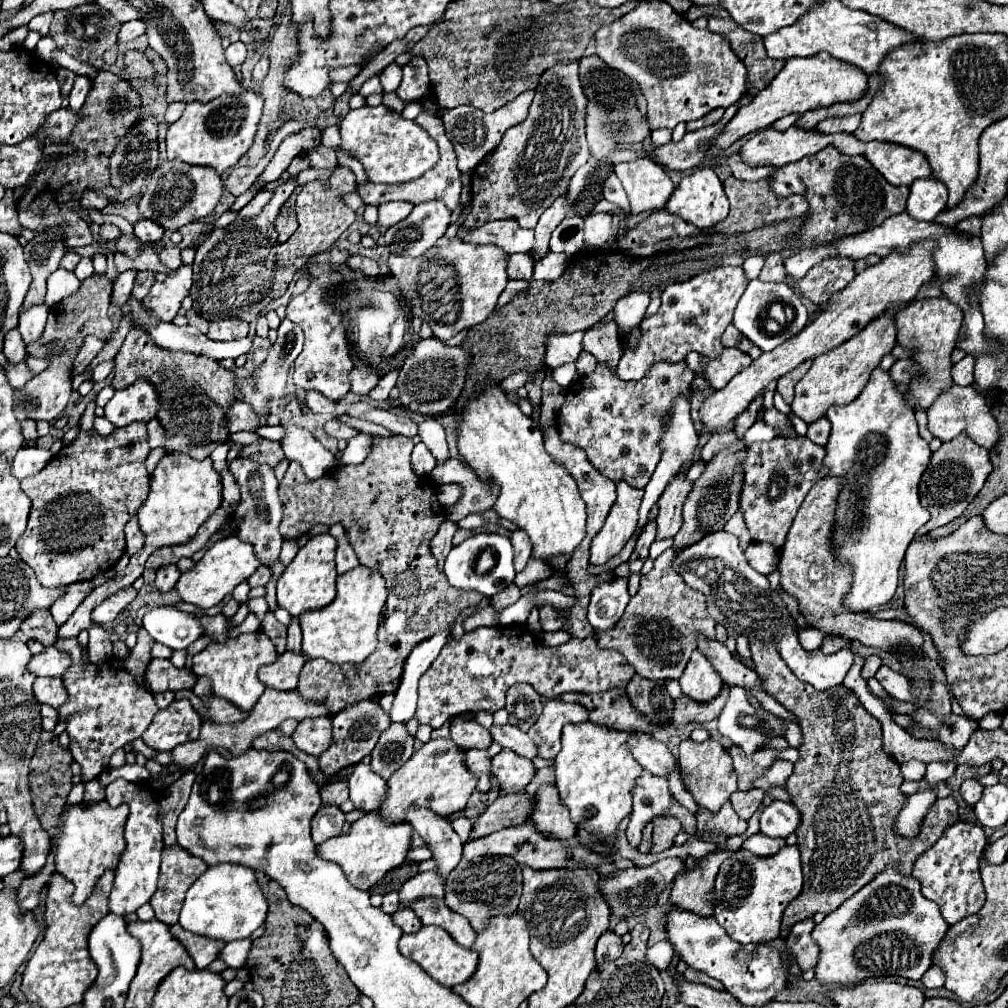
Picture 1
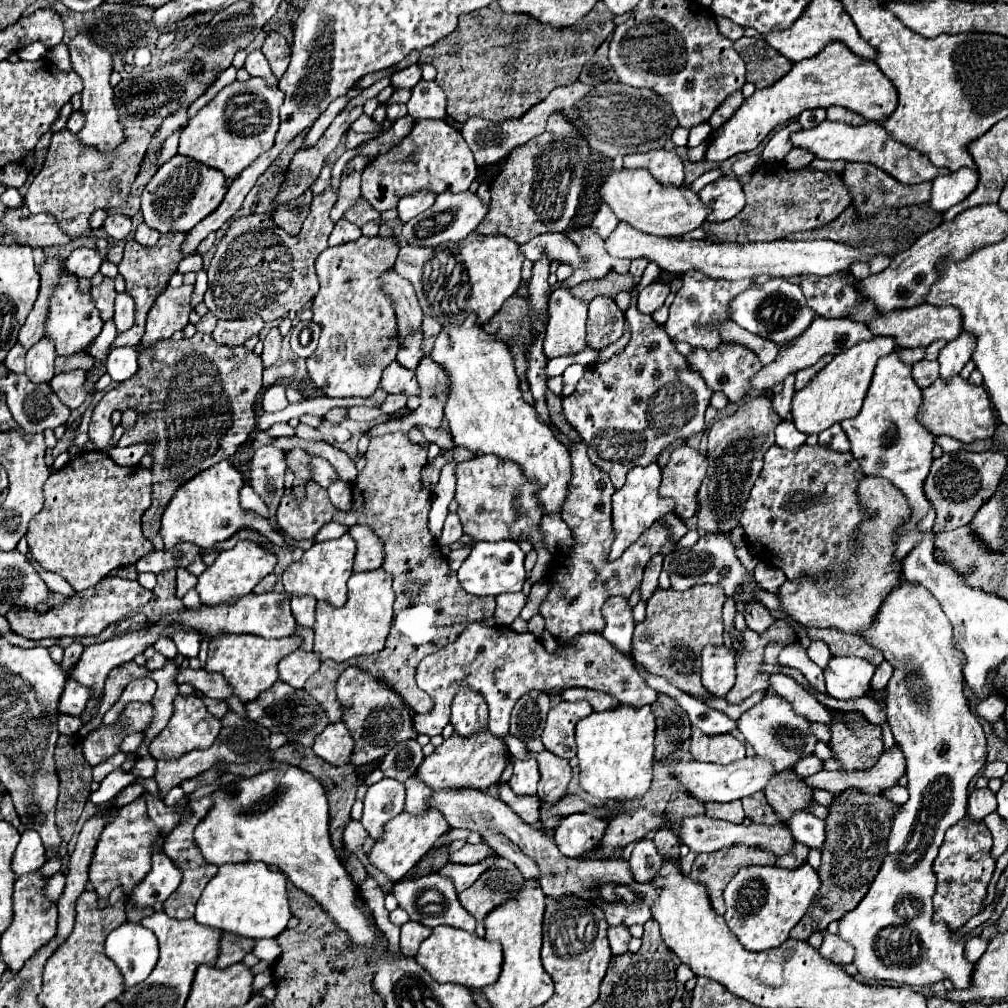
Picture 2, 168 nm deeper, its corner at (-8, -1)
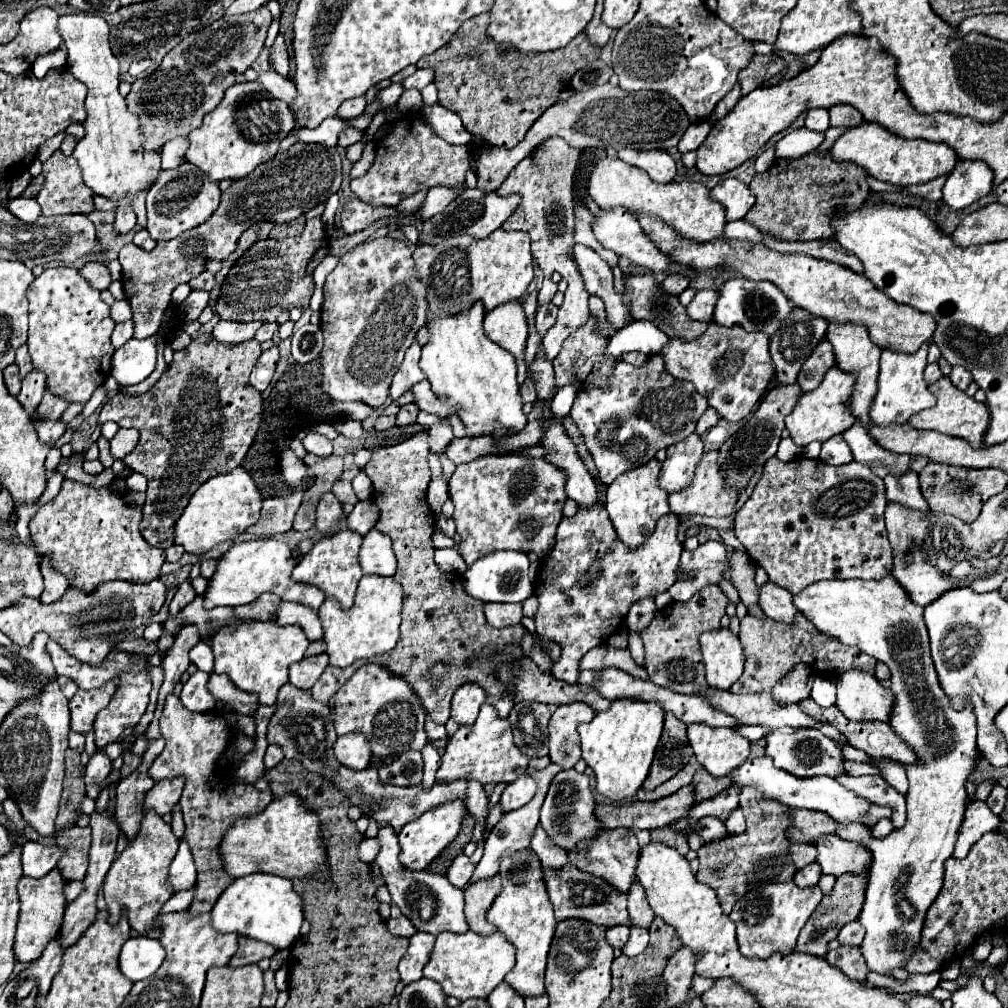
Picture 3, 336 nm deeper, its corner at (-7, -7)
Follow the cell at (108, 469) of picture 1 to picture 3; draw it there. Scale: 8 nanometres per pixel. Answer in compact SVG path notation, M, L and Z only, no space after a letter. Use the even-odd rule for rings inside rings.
M64 480L58 496L44 506L38 508L36 516L30 520L30 536L40 556L48 558L52 568L64 574L70 582L70 586L92 592L98 584L108 580L128 580L128 582L152 582L158 578L160 566L164 564L164 550L150 546L142 534L140 534L140 520L142 510L138 506L132 506L124 500L122 494L112 492L110 486L94 488L86 486L76 480Z

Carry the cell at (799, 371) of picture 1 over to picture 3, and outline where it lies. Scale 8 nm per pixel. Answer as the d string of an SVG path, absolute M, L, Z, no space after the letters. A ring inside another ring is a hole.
M828 340L820 342L818 348L812 352L812 356L804 362L804 366L798 374L798 384L800 384L802 392L814 390L822 382L828 368L832 368L834 364L836 364L836 358L832 352L832 344Z

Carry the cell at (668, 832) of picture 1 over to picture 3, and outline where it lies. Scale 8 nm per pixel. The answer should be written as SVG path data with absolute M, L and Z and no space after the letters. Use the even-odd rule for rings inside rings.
M700 768L694 778L692 778L692 786L694 786L694 804L708 800L716 794L720 794L722 790L728 788L728 778L716 778L712 774L708 774L704 768Z

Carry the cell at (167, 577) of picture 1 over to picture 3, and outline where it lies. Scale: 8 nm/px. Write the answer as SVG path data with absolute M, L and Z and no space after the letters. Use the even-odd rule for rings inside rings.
M186 580L186 582L182 582L180 584L180 588L176 590L176 594L174 594L174 598L172 598L172 602L170 602L170 616L176 616L188 602L192 602L194 600L194 596L196 596L196 592L194 592L194 588L192 588L192 584L190 584L190 580Z

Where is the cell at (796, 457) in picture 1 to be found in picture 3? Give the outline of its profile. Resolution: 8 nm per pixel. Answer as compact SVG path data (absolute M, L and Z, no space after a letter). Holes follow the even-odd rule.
M772 456L764 464L764 472L752 496L738 510L734 530L750 558L768 572L770 582L786 588L792 594L798 594L818 580L876 580L892 572L892 548L886 536L884 510L884 482L868 466L858 462L828 466L812 458L782 462Z

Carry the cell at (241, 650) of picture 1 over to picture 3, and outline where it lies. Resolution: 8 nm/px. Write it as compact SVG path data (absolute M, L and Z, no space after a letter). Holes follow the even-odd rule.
M258 620L242 622L232 630L222 628L210 640L214 650L214 672L226 674L236 688L258 694L258 702L268 706L276 702L278 688L288 682L288 666L304 658L308 644L300 626L274 626Z

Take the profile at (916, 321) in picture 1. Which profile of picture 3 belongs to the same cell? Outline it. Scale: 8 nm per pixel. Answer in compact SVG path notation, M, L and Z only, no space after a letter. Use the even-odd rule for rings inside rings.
M638 216L638 220L642 230L660 246L660 250L666 254L672 254L676 262L682 262L684 266L690 266L690 268L694 266L698 270L708 270L712 266L726 264L742 272L744 278L748 280L770 280L776 286L780 286L780 290L784 290L784 294L788 294L788 298L798 308L804 308L834 324L866 326L870 340L882 350L912 354L918 350L920 344L930 342L936 330L936 322L930 314L924 314L914 310L912 306L894 302L884 292L876 290L876 286L866 276L856 274L840 264L816 260L802 254L780 254L764 246L748 246L740 242L728 242L722 238L714 238L710 242L688 242L688 240L682 242L678 234L660 218Z

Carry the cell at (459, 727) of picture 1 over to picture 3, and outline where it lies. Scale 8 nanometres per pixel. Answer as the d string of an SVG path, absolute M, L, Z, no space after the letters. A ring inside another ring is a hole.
M464 684L456 690L452 698L452 714L450 718L460 726L472 726L478 718L478 710L484 704L486 694L484 688L476 684Z

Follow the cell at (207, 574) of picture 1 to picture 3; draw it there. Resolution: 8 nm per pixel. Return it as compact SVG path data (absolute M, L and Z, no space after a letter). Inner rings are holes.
M258 538L258 540L246 540L238 542L228 548L228 552L220 558L218 568L214 576L208 580L208 588L204 594L204 606L216 608L216 606L242 606L256 600L260 592L274 592L282 600L290 600L296 604L304 604L312 610L318 610L318 606L324 602L322 590L316 590L314 586L298 584L290 580L292 568L296 566L296 560L292 558L290 548L286 542L276 538Z

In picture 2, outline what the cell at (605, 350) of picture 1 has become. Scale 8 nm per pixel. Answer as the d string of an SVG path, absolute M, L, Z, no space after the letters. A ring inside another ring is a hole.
M595 296L589 302L587 342L617 342L625 332L625 314L613 298Z

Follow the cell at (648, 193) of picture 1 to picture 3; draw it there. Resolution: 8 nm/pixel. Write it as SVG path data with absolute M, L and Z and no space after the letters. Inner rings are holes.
M620 150L618 158L624 160L626 164L646 170L654 182L668 184L676 178L676 162L666 150L650 150L650 152Z

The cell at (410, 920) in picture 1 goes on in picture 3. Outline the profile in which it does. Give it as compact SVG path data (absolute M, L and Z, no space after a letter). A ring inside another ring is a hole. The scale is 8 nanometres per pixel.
M416 932L414 936L410 936L408 952L404 954L404 958L398 964L402 984L408 984L408 982L414 982L414 980L422 978L422 968L430 958L432 946L434 946L434 936L432 934Z

